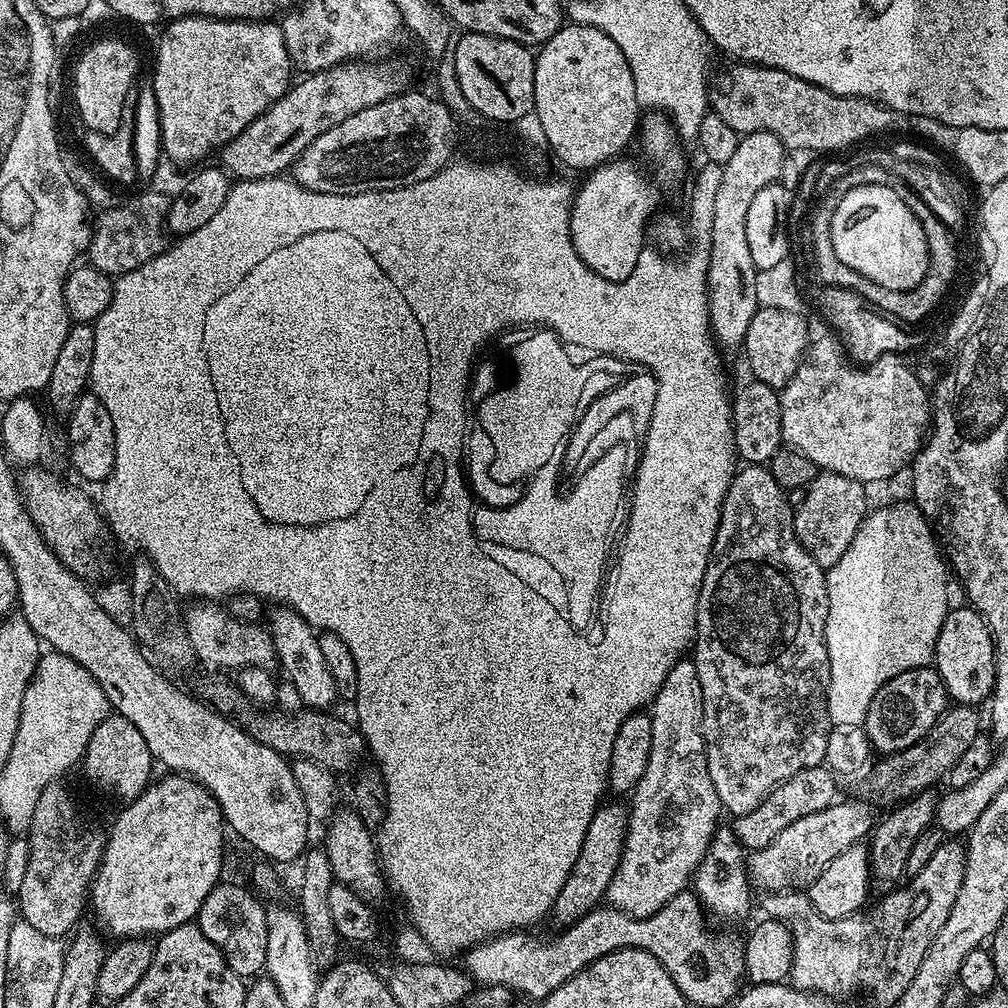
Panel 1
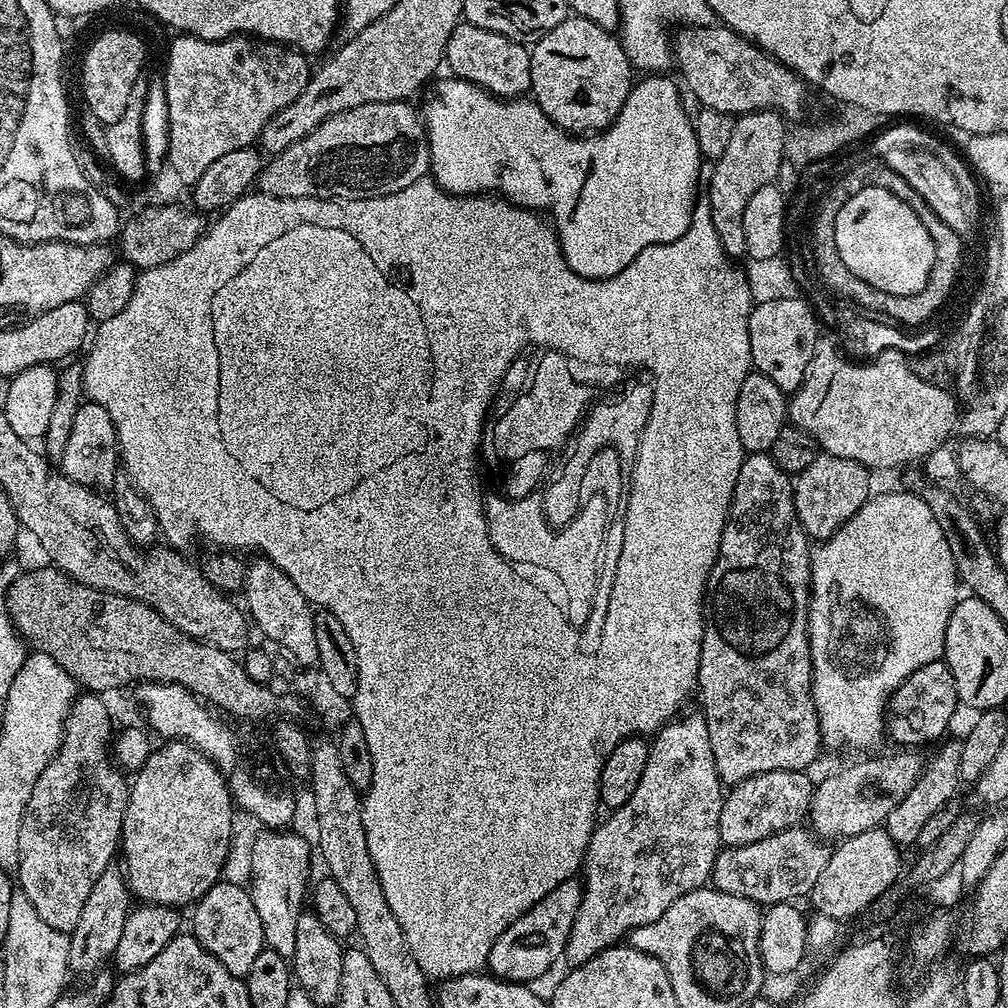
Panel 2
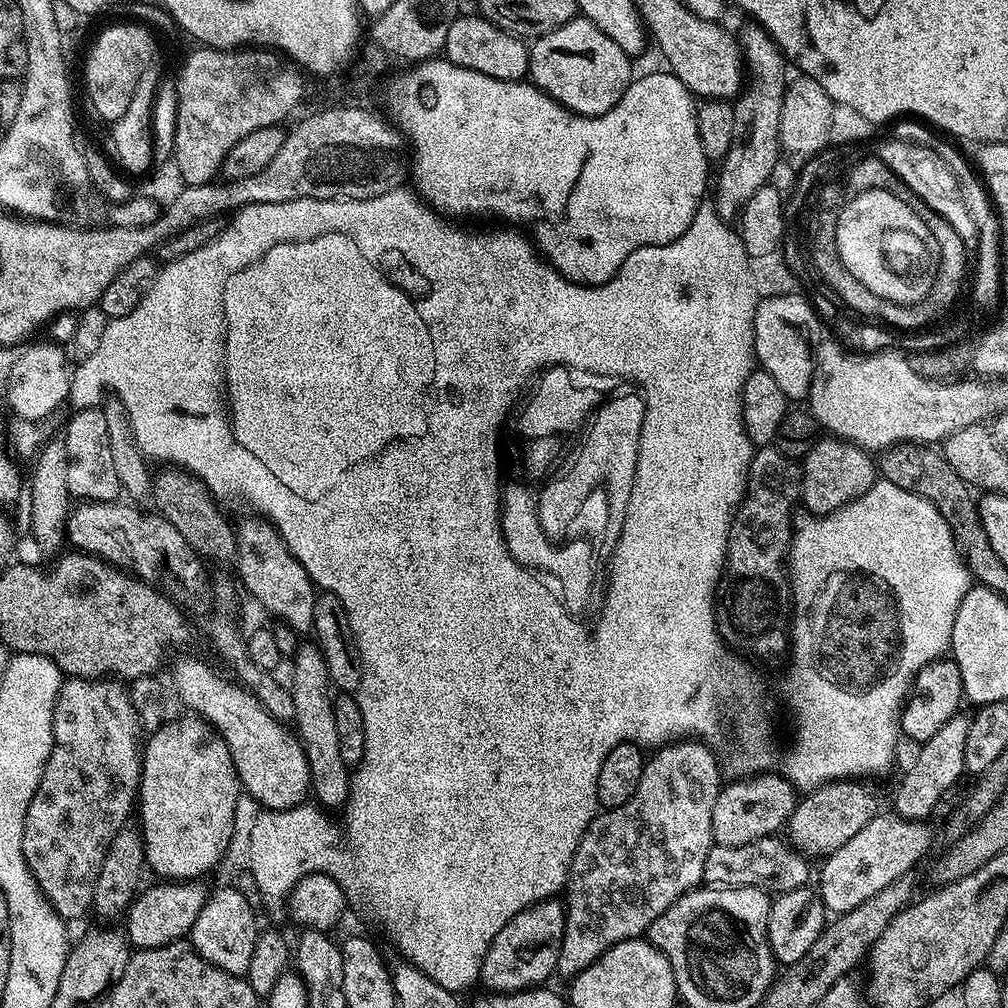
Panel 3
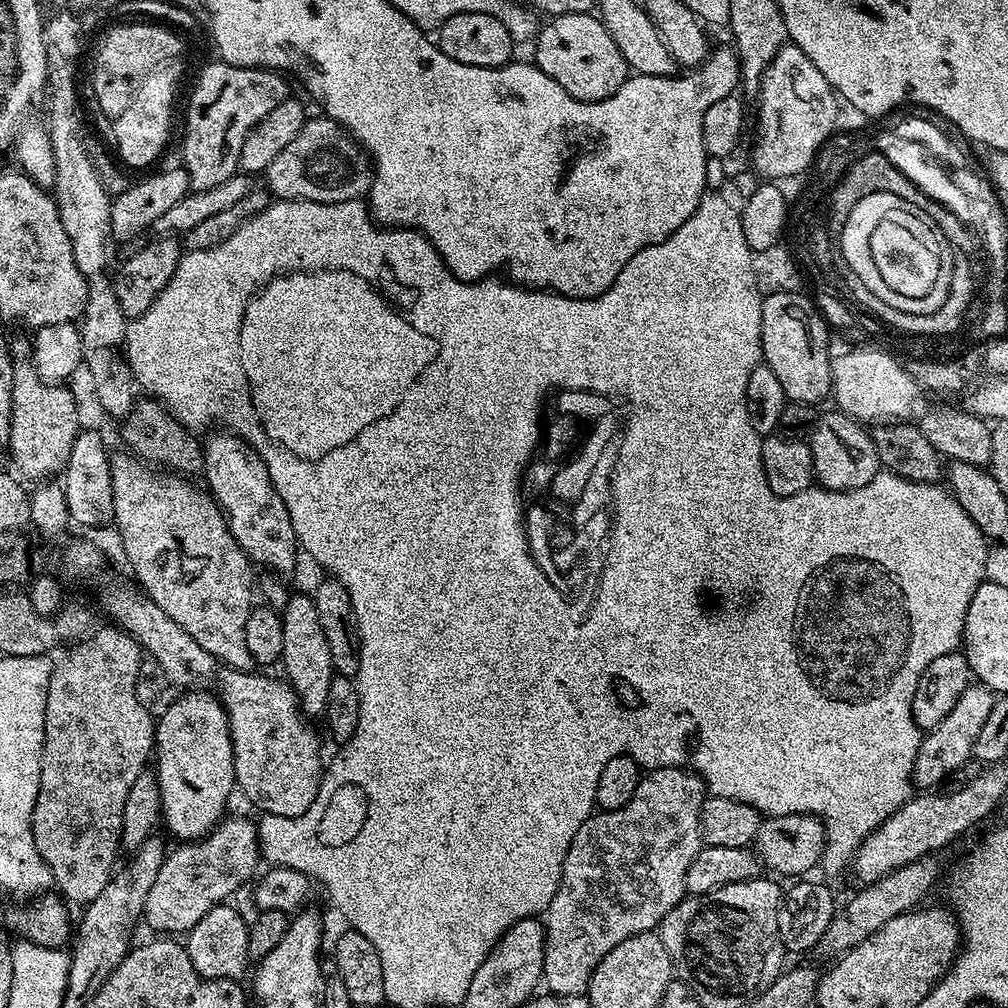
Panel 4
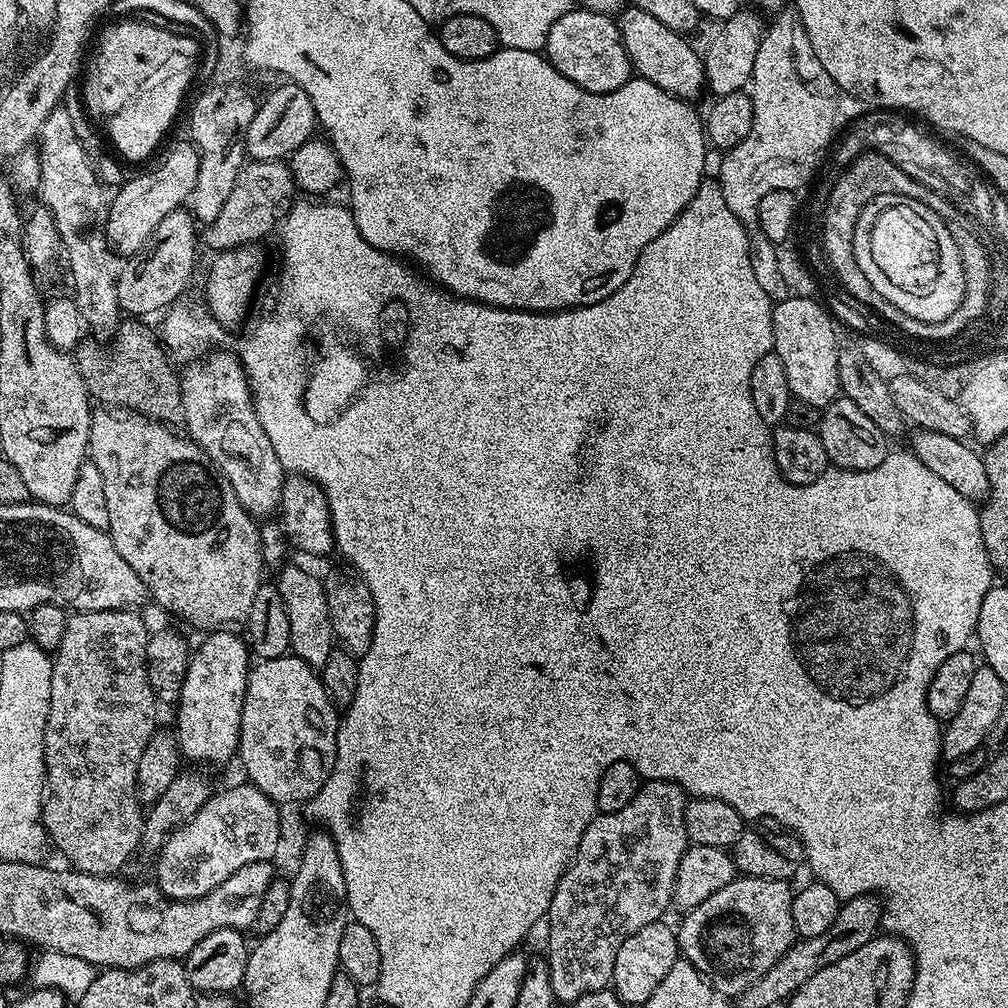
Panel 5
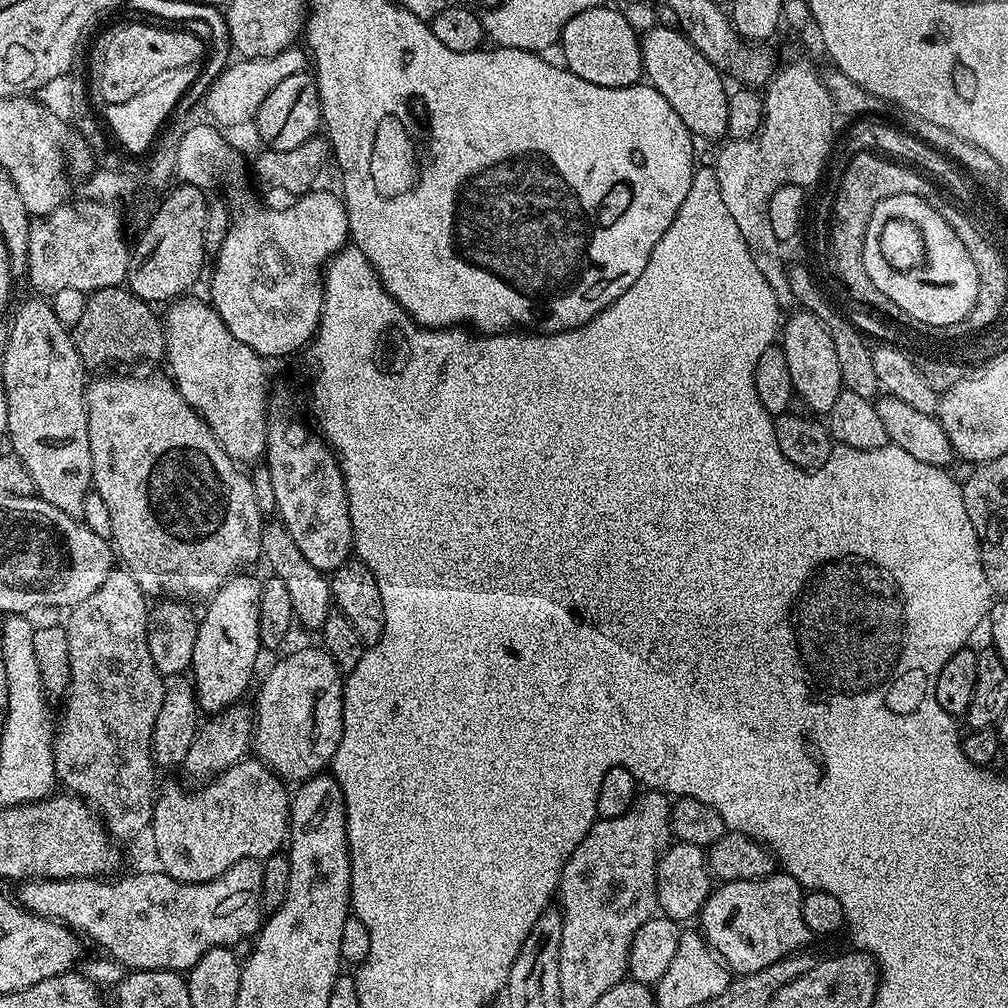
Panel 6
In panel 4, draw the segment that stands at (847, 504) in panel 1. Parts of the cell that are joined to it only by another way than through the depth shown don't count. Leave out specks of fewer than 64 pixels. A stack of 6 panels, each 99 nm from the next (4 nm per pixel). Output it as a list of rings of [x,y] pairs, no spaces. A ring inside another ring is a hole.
[[[839,410],[831,411],[821,411],[816,423],[810,428],[810,433],[812,433],[812,437],[810,437],[812,445],[812,475],[819,487],[829,488],[835,492],[849,492],[858,486],[866,486],[866,482],[873,480],[877,472],[881,471],[882,465],[878,458],[878,450],[872,441],[871,431],[861,424],[859,420],[848,416],[845,412]]]

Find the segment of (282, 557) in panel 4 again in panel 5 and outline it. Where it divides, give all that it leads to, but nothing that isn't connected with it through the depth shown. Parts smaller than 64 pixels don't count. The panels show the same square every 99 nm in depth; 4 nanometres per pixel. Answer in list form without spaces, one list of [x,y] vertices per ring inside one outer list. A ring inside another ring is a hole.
[[[228,352],[211,353],[212,361],[209,364],[200,364],[204,362],[192,362],[187,365],[188,368],[182,372],[180,376],[180,389],[182,390],[182,406],[184,407],[184,423],[187,435],[193,440],[202,451],[207,454],[208,459],[215,471],[219,475],[226,478],[226,482],[230,482],[230,486],[234,486],[234,494],[238,494],[238,502],[242,502],[242,506],[254,518],[268,518],[273,515],[280,507],[280,499],[282,498],[282,486],[286,479],[286,473],[282,462],[278,458],[278,454],[274,454],[274,446],[270,446],[270,438],[266,438],[266,430],[262,430],[262,422],[258,422],[258,414],[256,413],[256,405],[252,402],[252,388],[248,385],[248,376],[244,372],[244,365],[240,363],[239,355]]]

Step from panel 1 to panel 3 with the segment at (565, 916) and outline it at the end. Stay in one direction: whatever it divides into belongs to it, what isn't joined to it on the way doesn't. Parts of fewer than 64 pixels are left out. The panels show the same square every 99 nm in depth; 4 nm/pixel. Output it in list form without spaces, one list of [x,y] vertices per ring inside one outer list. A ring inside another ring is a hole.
[[[559,899],[539,900],[537,904],[531,904],[526,910],[514,914],[502,930],[494,938],[490,950],[480,967],[479,983],[488,987],[487,991],[492,994],[507,994],[510,992],[523,992],[533,986],[544,986],[549,983],[548,979],[556,972],[556,963],[560,953],[560,939],[564,933],[564,909]]]

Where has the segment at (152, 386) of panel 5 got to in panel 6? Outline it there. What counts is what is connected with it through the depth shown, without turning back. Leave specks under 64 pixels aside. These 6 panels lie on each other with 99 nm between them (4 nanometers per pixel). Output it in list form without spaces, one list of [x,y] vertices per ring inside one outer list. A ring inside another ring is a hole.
[[[127,287],[103,288],[91,293],[86,302],[86,310],[82,310],[82,318],[71,325],[72,341],[80,355],[85,369],[100,368],[103,364],[132,364],[135,360],[160,360],[164,355],[164,326],[159,315],[155,316],[153,305],[147,300],[138,298]]]

